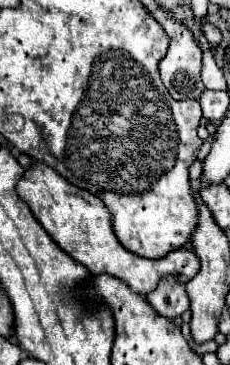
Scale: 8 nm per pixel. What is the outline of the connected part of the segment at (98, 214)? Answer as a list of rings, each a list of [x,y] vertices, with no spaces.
[[[34,161],[32,167],[24,171],[22,179],[16,183],[16,193],[28,203],[32,215],[52,237],[52,241],[76,263],[84,265],[94,275],[110,273],[128,283],[130,289],[140,295],[150,293],[158,285],[158,281],[170,273],[178,273],[182,281],[188,281],[200,269],[198,257],[188,249],[176,249],[174,253],[168,253],[162,259],[146,259],[126,251],[112,229],[112,215],[106,205],[92,193],[68,183],[52,167],[40,161]]]

